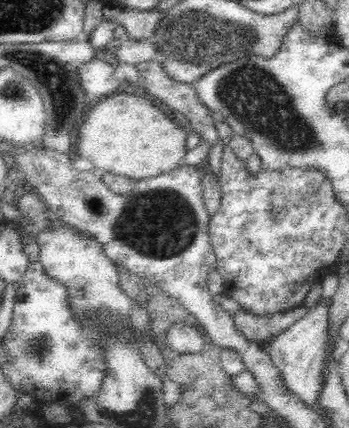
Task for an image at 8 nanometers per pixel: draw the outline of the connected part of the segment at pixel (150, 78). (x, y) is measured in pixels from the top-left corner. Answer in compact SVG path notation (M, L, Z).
M153 58L148 61L141 61L135 65L137 68L137 76L139 76L137 84L141 88L145 88L147 95L151 96L158 103L161 103L167 110L175 110L183 114L193 126L193 130L200 136L200 142L207 142L209 146L213 146L217 142L217 124L218 120L215 116L215 111L207 107L205 103L199 101L199 95L197 95L197 89L195 89L195 79L193 82L179 82L165 71L165 65L163 61Z

